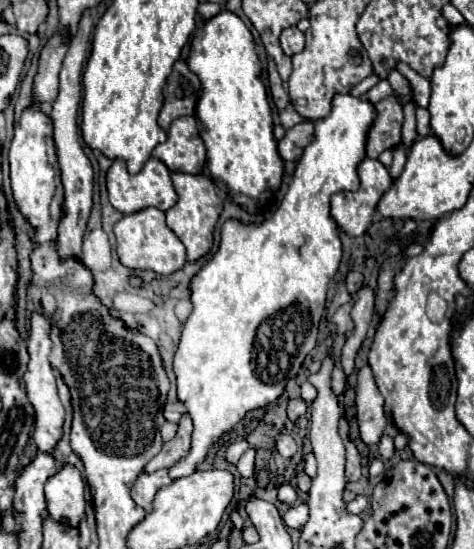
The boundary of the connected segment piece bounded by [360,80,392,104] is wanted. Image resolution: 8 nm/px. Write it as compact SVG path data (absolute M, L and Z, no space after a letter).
M380 80L372 90L368 90L368 92L366 92L364 96L360 96L360 98L366 100L366 102L370 102L370 104L376 104L376 102L388 98L390 94L392 94L392 88L390 88L388 80Z

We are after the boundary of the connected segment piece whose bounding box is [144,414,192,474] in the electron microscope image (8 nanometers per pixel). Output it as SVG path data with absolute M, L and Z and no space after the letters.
M184 414L178 424L176 436L162 446L162 450L146 464L144 472L150 474L160 468L170 468L174 462L178 462L182 456L186 456L190 450L190 434L192 434L192 420Z

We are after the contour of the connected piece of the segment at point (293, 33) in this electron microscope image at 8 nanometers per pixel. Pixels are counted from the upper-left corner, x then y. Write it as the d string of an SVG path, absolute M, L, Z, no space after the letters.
M296 26L294 28L286 28L280 36L280 44L286 56L294 56L298 52L302 52L304 48L304 32L300 32Z

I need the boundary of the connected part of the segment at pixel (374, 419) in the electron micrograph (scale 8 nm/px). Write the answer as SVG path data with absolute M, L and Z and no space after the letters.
M366 366L358 372L358 386L356 386L356 418L360 426L362 440L372 446L380 442L380 436L386 428L386 412L384 412L384 398L374 382L372 370Z

